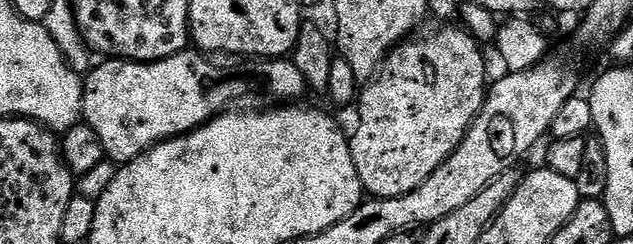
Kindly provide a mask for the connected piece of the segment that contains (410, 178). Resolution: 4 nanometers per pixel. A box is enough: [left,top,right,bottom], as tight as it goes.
[349,26,489,199]

